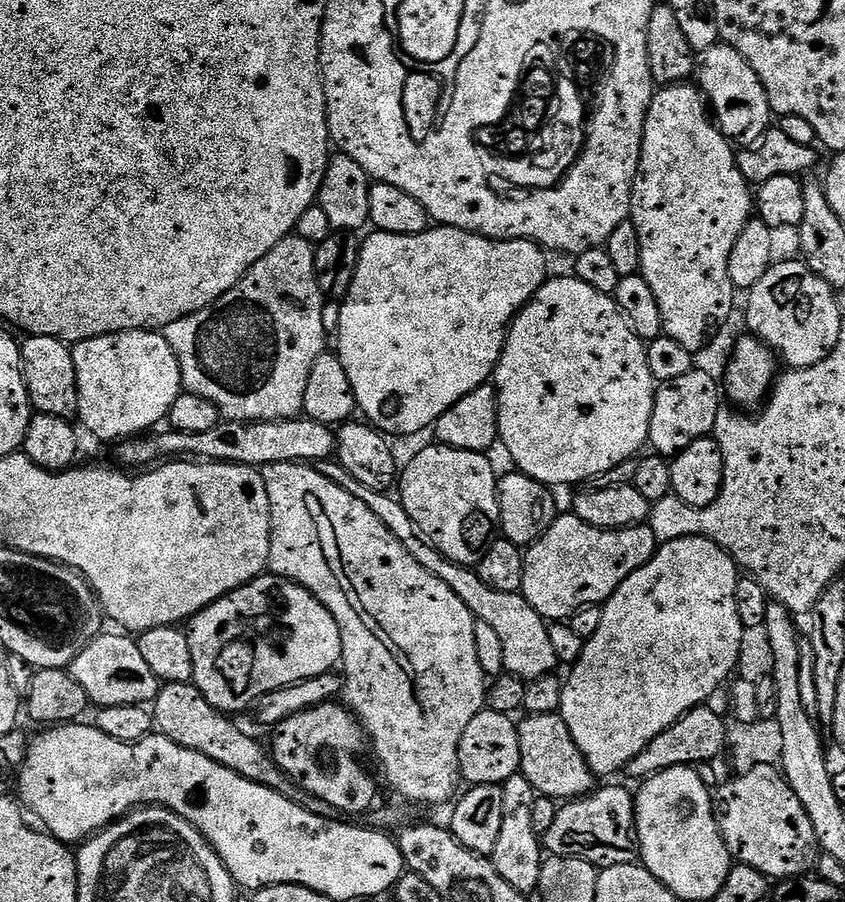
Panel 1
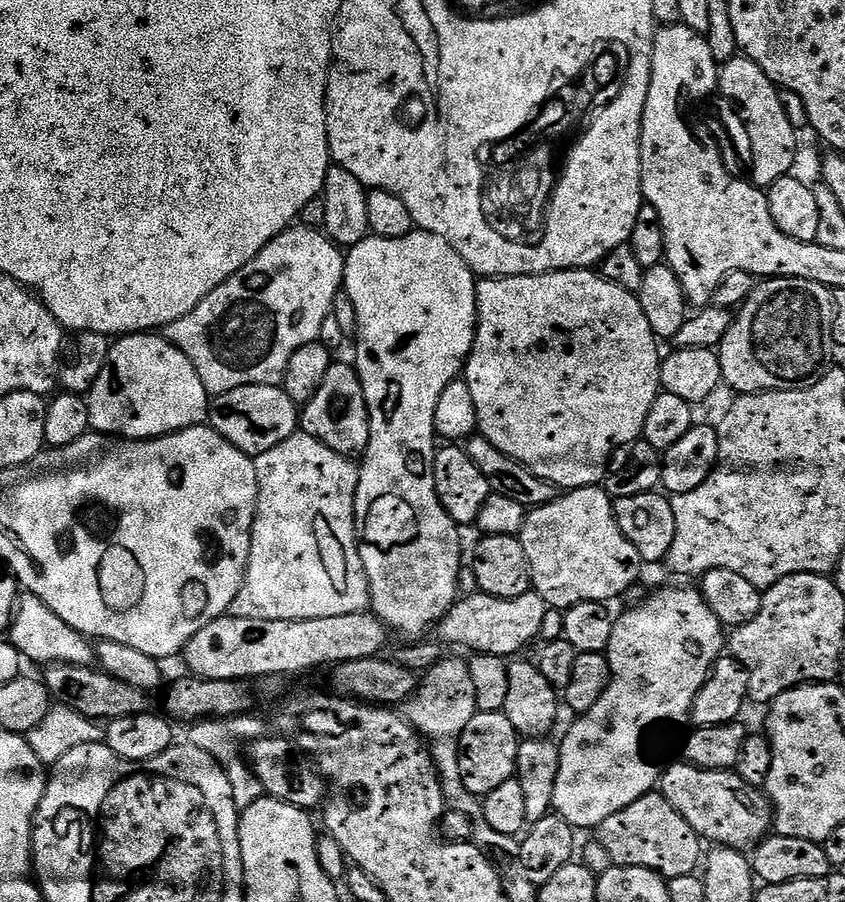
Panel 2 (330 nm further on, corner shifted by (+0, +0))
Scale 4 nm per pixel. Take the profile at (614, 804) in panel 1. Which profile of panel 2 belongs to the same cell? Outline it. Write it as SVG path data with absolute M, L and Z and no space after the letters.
M656 790L638 798L638 802L626 806L626 810L610 814L606 822L594 829L594 836L598 843L606 846L606 854L610 854L613 865L654 870L667 881L693 875L702 864L700 835Z

